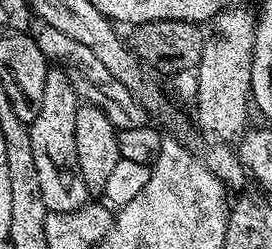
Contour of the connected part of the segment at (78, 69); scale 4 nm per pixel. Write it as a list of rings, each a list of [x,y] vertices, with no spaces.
[[[41,24],[39,28],[40,30],[35,30],[34,36],[42,55],[47,57],[55,68],[61,69],[66,79],[70,79],[70,87],[74,87],[83,104],[102,110],[106,119],[110,119],[110,123],[118,131],[149,124],[147,111],[136,102],[136,96],[128,90],[126,83],[114,79],[114,75],[110,75],[110,70],[96,58],[90,47],[86,47],[86,43],[77,43],[67,35],[62,35],[62,31],[54,31],[54,27],[46,24]]]

